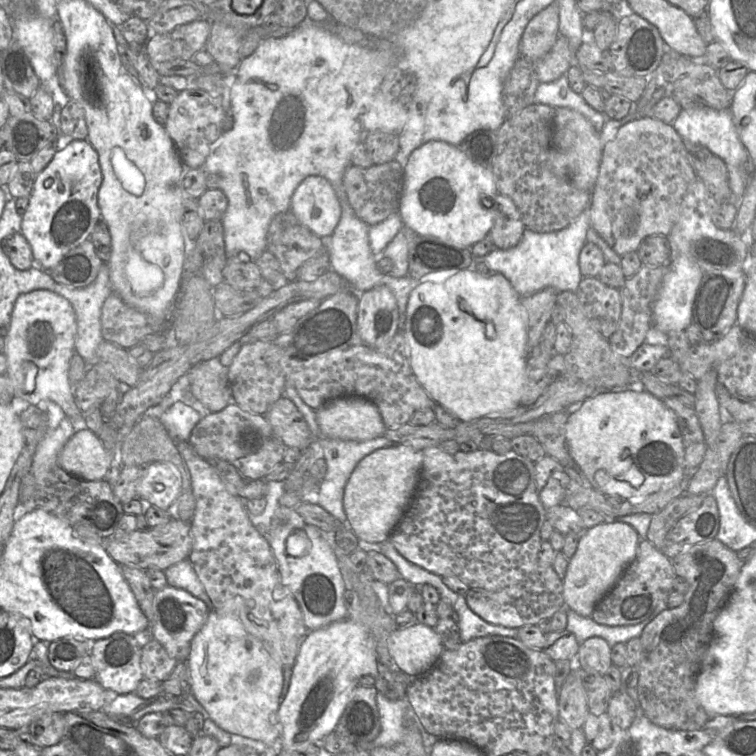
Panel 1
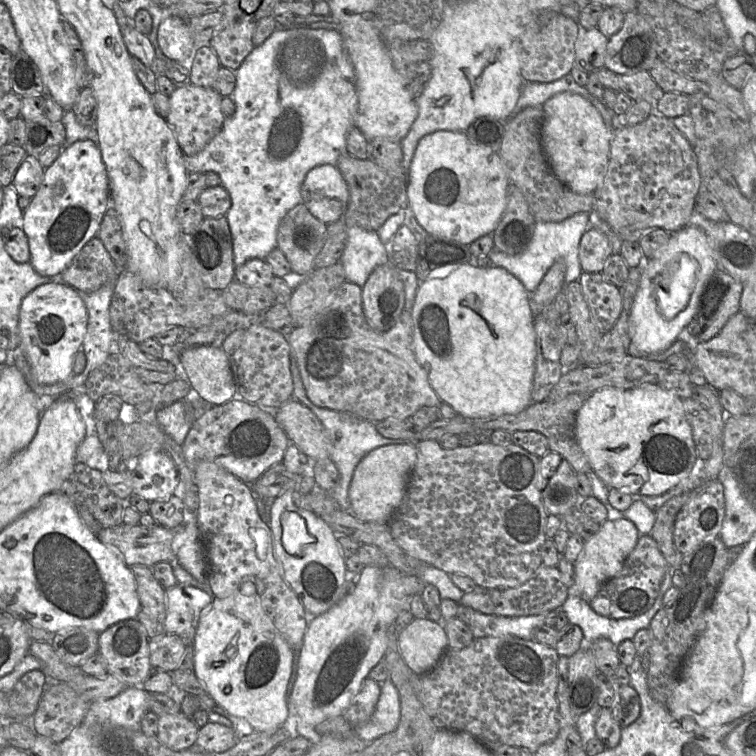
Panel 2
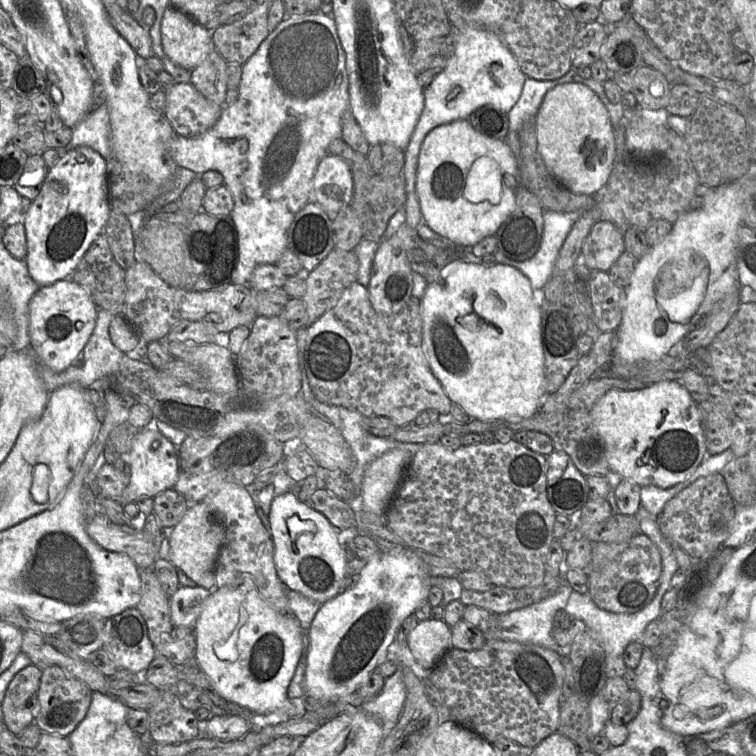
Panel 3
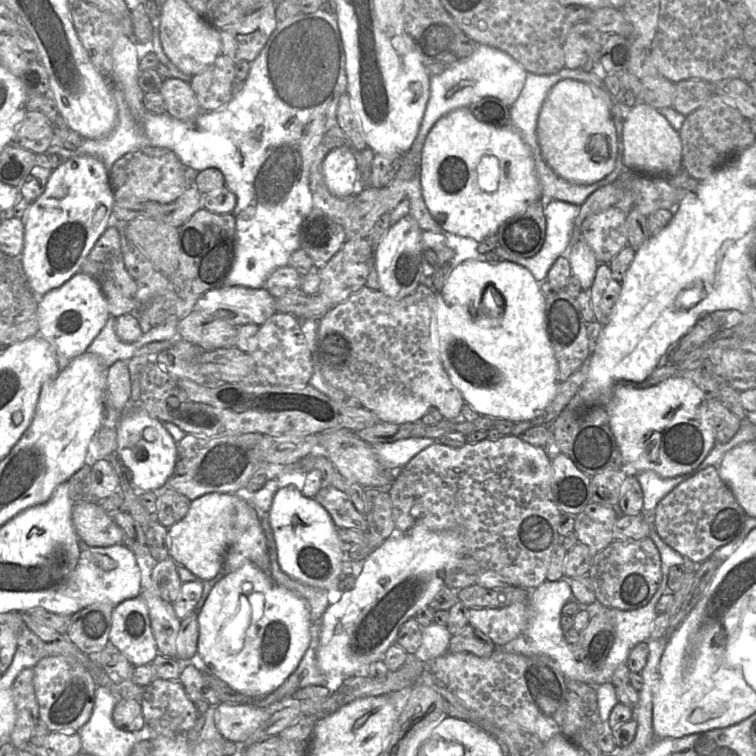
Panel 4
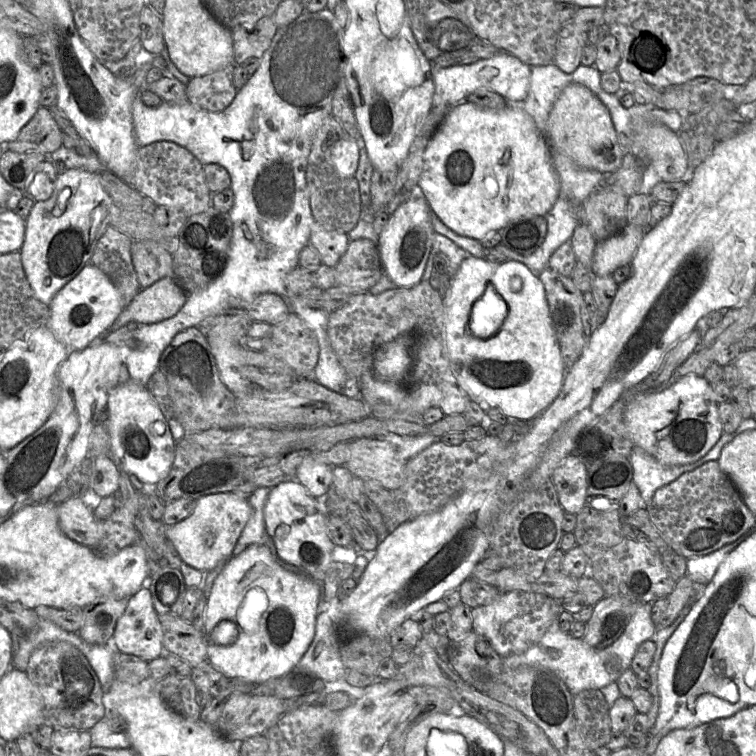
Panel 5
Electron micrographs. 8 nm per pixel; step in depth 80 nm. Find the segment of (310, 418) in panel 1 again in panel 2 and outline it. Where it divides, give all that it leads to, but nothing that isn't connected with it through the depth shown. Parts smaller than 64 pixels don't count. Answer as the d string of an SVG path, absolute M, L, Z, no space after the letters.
M291 352L291 374L293 380L293 400L298 400L308 409L310 409L321 421L324 426L328 438L329 438L329 458L335 464L340 479L337 485L327 492L338 504L340 510L350 511L350 502L349 502L349 487L351 480L355 471L355 468L359 462L372 450L377 449L382 446L387 445L402 445L411 443L411 441L406 441L403 439L389 439L383 437L375 428L375 423L368 421L363 418L359 418L354 414L343 411L335 411L329 408L322 408L315 405L307 396L300 371L297 365L296 359L292 356Z

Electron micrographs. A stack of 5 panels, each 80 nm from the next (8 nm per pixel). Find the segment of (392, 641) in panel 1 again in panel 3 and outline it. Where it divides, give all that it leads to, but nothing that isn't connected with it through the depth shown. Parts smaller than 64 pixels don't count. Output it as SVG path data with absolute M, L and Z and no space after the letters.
M425 620L409 633L408 647L418 665L432 670L451 647L451 627L443 620Z

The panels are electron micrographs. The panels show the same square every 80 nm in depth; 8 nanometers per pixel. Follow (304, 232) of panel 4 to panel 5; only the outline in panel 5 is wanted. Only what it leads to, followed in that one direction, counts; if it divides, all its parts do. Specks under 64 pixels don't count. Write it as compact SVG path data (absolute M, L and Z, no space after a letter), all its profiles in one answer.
M318 222L311 226L309 244L319 252L323 265L335 267L346 252L349 242L347 233L328 230Z

